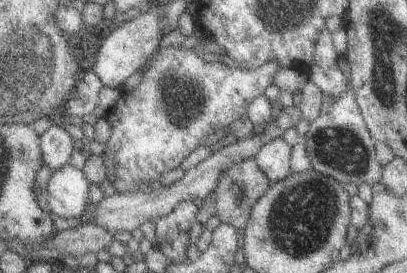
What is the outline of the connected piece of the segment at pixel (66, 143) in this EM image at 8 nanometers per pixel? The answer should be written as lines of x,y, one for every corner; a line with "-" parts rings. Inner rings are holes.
58,122
39,137
38,143
40,161
43,165
52,168
52,171
66,165
72,152
77,148
76,140
69,136
62,124

